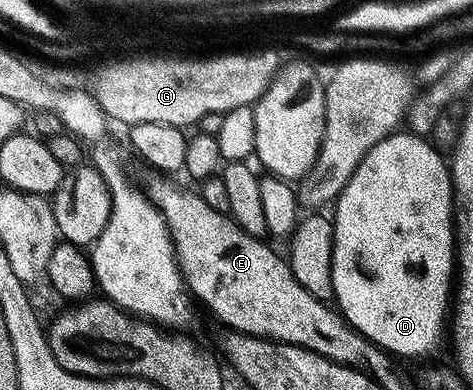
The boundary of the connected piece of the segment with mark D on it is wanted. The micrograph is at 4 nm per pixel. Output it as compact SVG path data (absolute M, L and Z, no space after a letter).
M396 133L382 139L374 149L357 165L353 177L339 194L333 204L333 303L340 315L363 336L392 356L427 355L439 347L439 342L445 339L445 328L449 323L449 308L453 303L453 284L457 279L457 248L455 246L455 221L453 218L453 188L451 186L451 168L448 160L440 154L438 148L426 138L414 133Z

